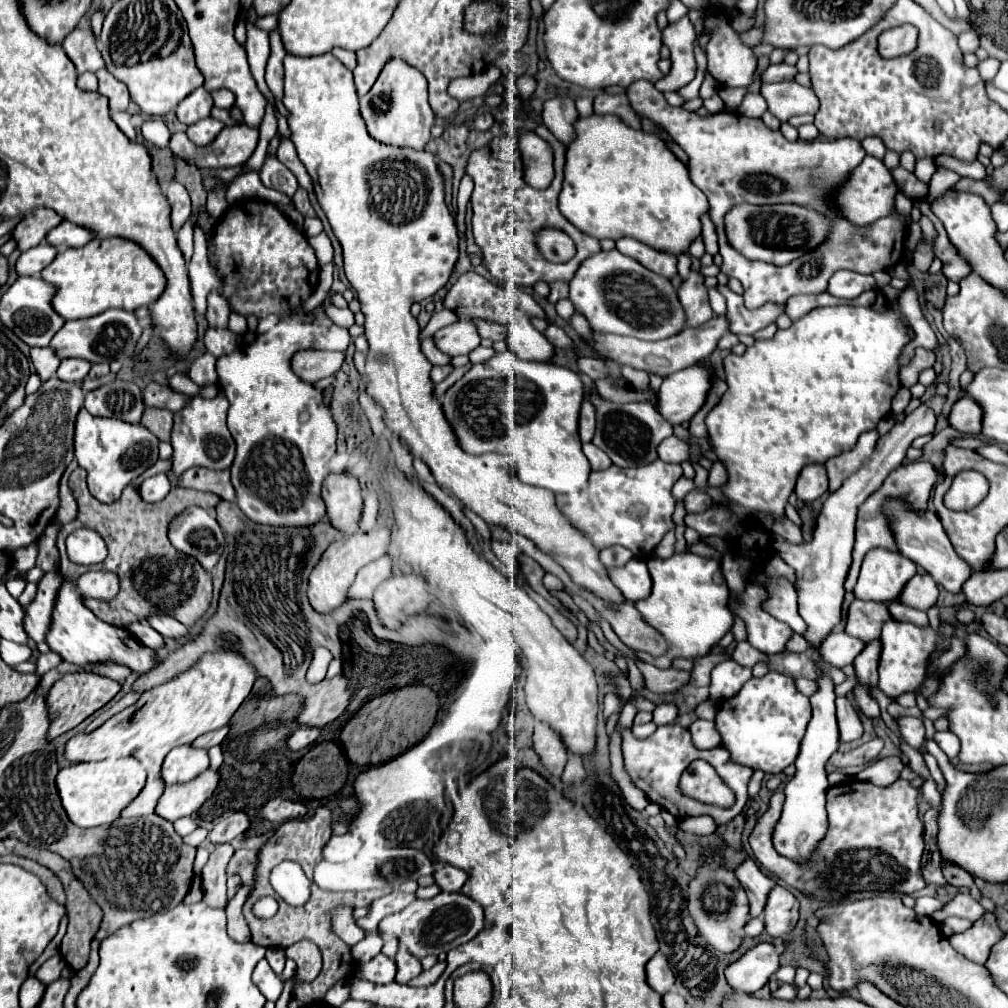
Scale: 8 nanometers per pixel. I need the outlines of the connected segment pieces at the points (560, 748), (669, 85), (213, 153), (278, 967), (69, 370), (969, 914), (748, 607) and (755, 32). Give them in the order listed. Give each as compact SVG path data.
M535 723L533 749L539 755L545 769L553 777L559 777L563 773L563 767L567 763L565 745L563 745L561 737L557 737L557 733L553 729L549 729L545 723Z
M683 17L681 21L667 25L667 29L663 31L663 45L667 45L671 51L671 71L655 83L655 87L661 93L677 93L681 87L693 81L697 70L694 55L695 39L695 29L689 17Z
M245 123L225 127L217 139L207 147L197 147L189 141L185 133L173 133L169 147L187 163L193 163L197 167L205 169L219 169L219 167L235 167L245 163L259 141L259 129L249 127Z
M267 949L265 959L267 959L269 965L273 967L273 971L275 971L277 975L281 975L281 971L283 971L283 967L285 967L285 959L287 959L285 949Z
M63 359L57 369L57 377L61 381L79 381L87 377L89 369L91 369L91 363L85 359Z
M959 893L955 895L944 909L940 909L932 914L932 919L937 923L942 923L946 918L950 916L965 917L969 921L977 921L979 917L985 915L985 909L971 897L971 895L965 895L965 893Z
M747 583L747 589L741 597L731 597L729 607L735 615L739 615L747 625L747 641L765 655L781 653L785 649L787 639L793 635L791 627L773 619L761 609L767 593L757 583Z
M753 27L753 29L745 31L745 33L741 33L741 41L747 43L747 45L751 45L751 47L759 45L761 39L763 39L763 35L761 35L761 27Z

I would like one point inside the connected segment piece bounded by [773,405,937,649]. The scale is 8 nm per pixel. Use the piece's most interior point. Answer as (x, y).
(820, 566)

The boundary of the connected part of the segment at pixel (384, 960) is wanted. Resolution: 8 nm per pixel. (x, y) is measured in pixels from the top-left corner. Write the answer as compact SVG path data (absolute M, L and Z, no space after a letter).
M379 953L369 963L363 963L359 967L359 975L371 983L393 983L397 975L395 959L389 959L387 955Z

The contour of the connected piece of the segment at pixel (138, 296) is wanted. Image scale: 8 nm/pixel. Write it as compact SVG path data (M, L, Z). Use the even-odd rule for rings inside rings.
M97 237L83 247L59 251L55 261L41 271L41 279L59 287L53 309L65 319L87 319L107 309L135 311L159 299L167 285L165 273L149 253L123 237Z

